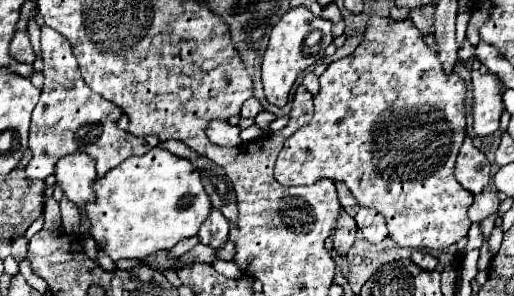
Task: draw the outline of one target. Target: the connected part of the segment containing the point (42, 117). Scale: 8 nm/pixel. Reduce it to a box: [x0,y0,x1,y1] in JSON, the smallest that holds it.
[24,26,158,180]

